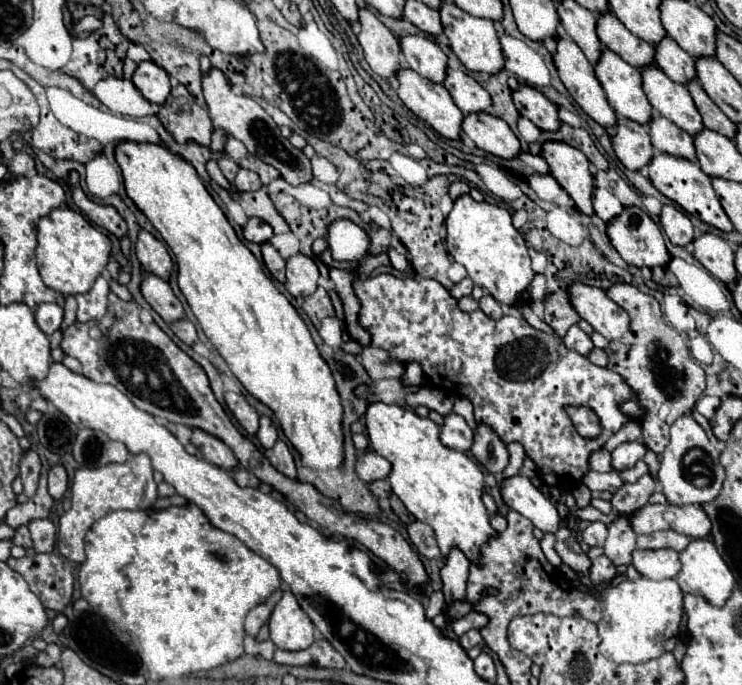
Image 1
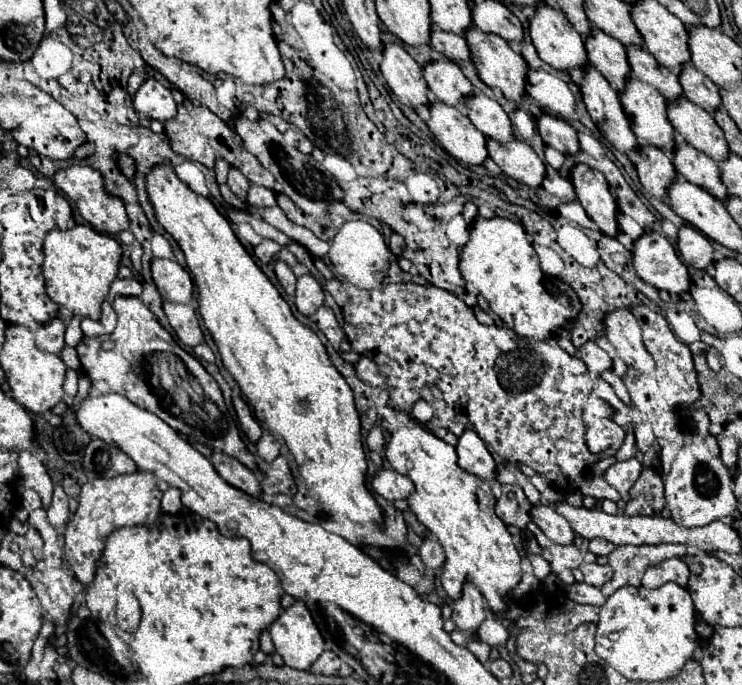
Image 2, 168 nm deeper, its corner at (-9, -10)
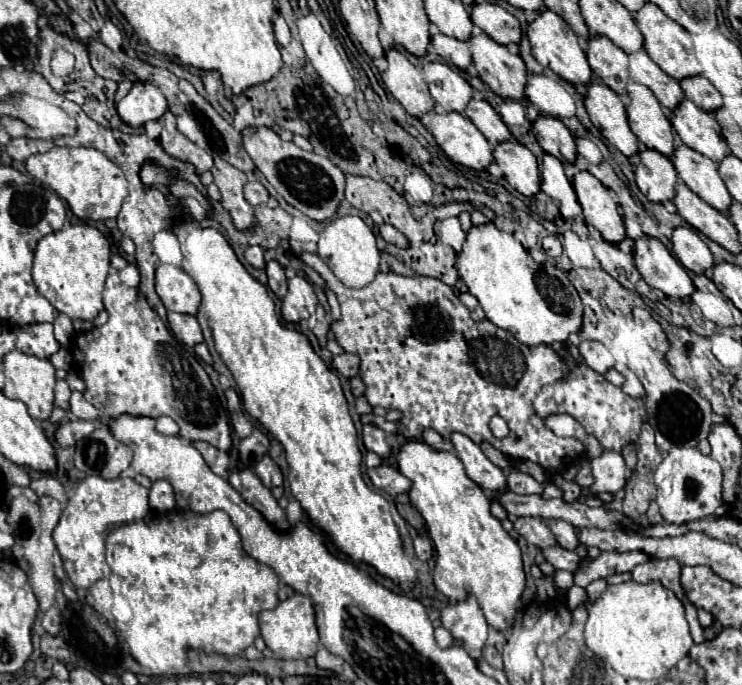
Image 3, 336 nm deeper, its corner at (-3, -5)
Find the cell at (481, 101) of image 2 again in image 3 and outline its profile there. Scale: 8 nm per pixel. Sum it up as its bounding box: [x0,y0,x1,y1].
[464,97,512,145]

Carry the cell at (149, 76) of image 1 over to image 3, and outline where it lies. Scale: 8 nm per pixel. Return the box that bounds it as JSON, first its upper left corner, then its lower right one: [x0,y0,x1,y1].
[118,83,168,127]

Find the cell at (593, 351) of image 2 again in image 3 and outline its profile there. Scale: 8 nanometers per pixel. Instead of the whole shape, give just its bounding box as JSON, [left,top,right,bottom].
[578,341,614,373]

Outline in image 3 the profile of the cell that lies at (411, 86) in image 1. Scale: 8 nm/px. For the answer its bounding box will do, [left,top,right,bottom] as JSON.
[422,111,494,171]

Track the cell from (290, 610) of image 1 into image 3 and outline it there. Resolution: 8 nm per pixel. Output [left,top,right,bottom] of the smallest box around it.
[258,595,318,659]

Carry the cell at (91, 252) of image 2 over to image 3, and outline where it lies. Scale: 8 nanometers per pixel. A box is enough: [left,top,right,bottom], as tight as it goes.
[32,225,110,319]

